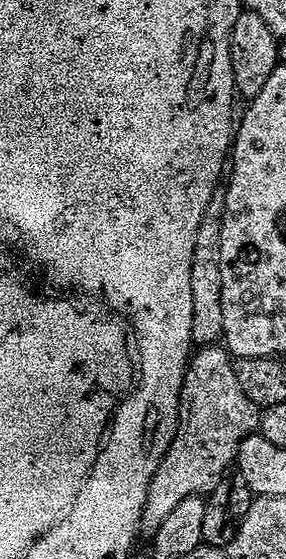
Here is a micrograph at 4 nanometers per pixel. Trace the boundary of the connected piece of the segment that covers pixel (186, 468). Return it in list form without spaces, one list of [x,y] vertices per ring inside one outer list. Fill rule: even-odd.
[[[220,345],[200,347],[193,354],[188,364],[188,372],[184,378],[184,388],[180,398],[180,413],[180,431],[177,433],[176,440],[172,442],[172,448],[168,450],[168,456],[162,461],[158,473],[150,485],[150,493],[148,494],[144,517],[140,526],[141,532],[145,536],[148,535],[148,537],[157,535],[165,521],[172,515],[177,514],[183,508],[180,506],[187,499],[192,499],[195,495],[208,497],[218,489],[218,485],[225,476],[233,470],[242,441],[246,441],[251,435],[257,434],[261,417],[261,412],[252,404],[250,397],[246,397],[246,393],[238,381],[233,356]]]

